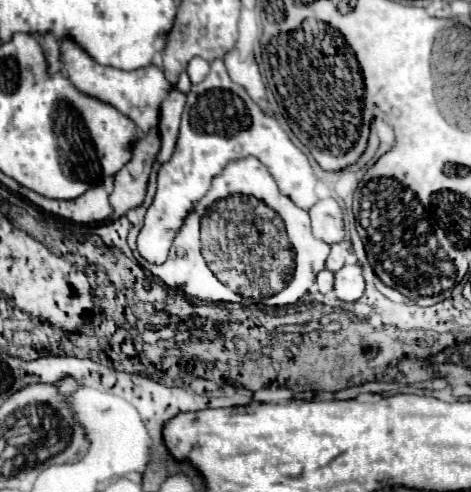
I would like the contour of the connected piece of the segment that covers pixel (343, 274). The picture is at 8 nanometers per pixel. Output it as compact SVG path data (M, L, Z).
M344 264L334 274L334 296L344 302L356 302L364 292L364 276L362 268L354 264Z

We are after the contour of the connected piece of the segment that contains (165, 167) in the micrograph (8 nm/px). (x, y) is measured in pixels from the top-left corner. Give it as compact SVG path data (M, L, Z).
M214 60L208 76L200 84L194 84L188 92L178 144L172 158L160 166L158 192L146 212L144 228L138 234L138 252L148 262L162 264L184 218L192 214L200 198L204 198L210 190L212 178L220 174L228 162L236 162L246 156L256 156L262 164L266 164L268 170L272 170L280 190L290 196L296 206L310 210L316 204L318 180L306 154L292 144L276 118L264 114L260 106L250 100L244 88L230 80L224 62Z

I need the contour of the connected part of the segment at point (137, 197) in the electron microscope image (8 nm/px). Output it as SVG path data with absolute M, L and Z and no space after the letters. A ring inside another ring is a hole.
M152 128L140 142L134 146L132 160L116 174L114 192L110 194L110 204L114 208L112 218L124 216L128 210L142 206L148 186L148 176L152 172L152 162L160 152L158 130Z

